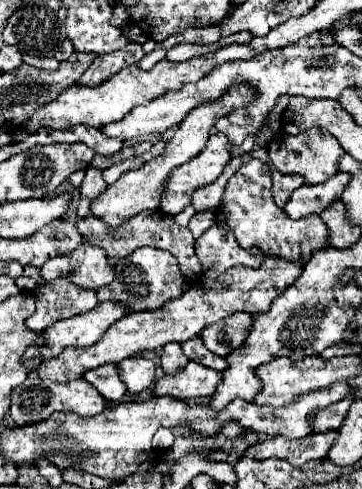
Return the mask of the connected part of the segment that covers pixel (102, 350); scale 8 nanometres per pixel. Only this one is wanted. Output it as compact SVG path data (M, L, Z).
M266 257L266 263L258 271L250 267L232 267L230 271L224 271L218 279L200 277L190 285L190 289L182 293L182 297L164 303L158 311L140 311L126 315L126 319L114 323L98 343L90 347L68 347L58 357L46 359L36 369L36 373L56 383L68 383L82 377L84 371L88 369L96 369L106 363L118 363L126 357L132 357L138 351L160 349L170 341L184 343L186 339L196 337L204 327L218 323L220 319L232 313L238 311L266 313L270 311L272 301L300 277L300 271L302 271L302 263L290 263L286 259Z

